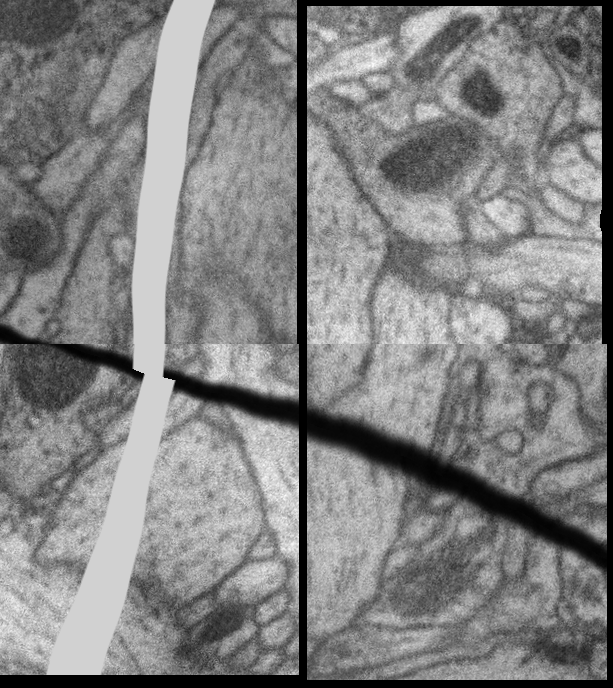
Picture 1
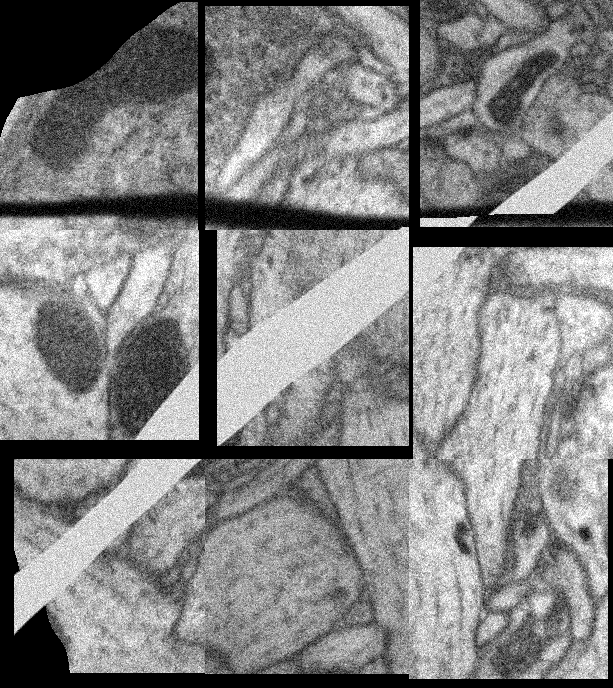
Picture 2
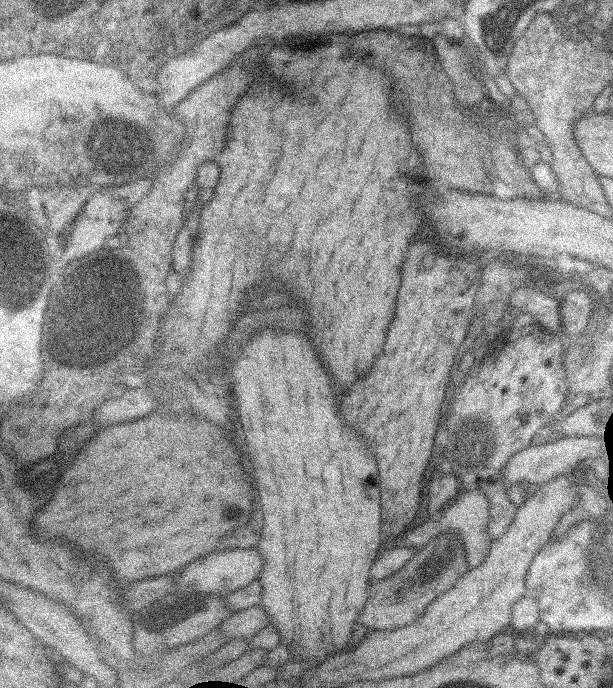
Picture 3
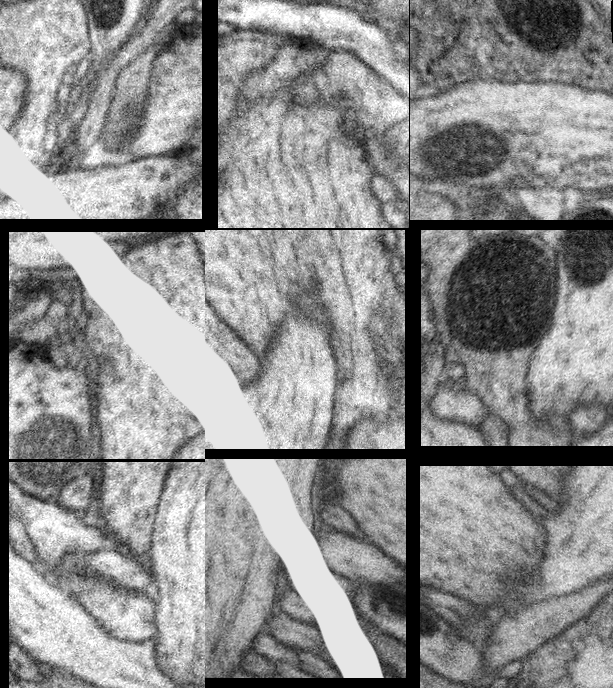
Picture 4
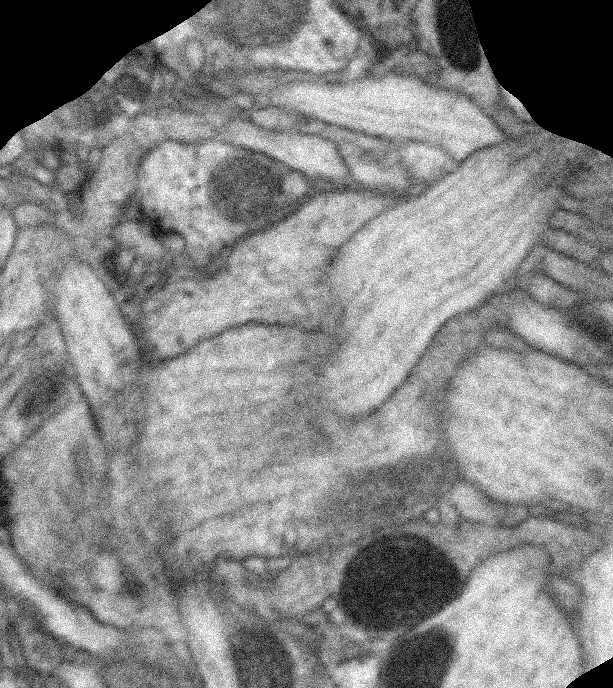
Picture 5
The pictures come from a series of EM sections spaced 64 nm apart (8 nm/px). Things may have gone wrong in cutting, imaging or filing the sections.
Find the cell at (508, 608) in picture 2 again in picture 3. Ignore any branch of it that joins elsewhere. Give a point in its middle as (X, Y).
(468, 513)

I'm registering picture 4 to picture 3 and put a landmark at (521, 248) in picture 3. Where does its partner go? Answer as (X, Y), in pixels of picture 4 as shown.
(46, 259)

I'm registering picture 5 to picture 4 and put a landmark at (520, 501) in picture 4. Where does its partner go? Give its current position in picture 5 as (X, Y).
(559, 501)

